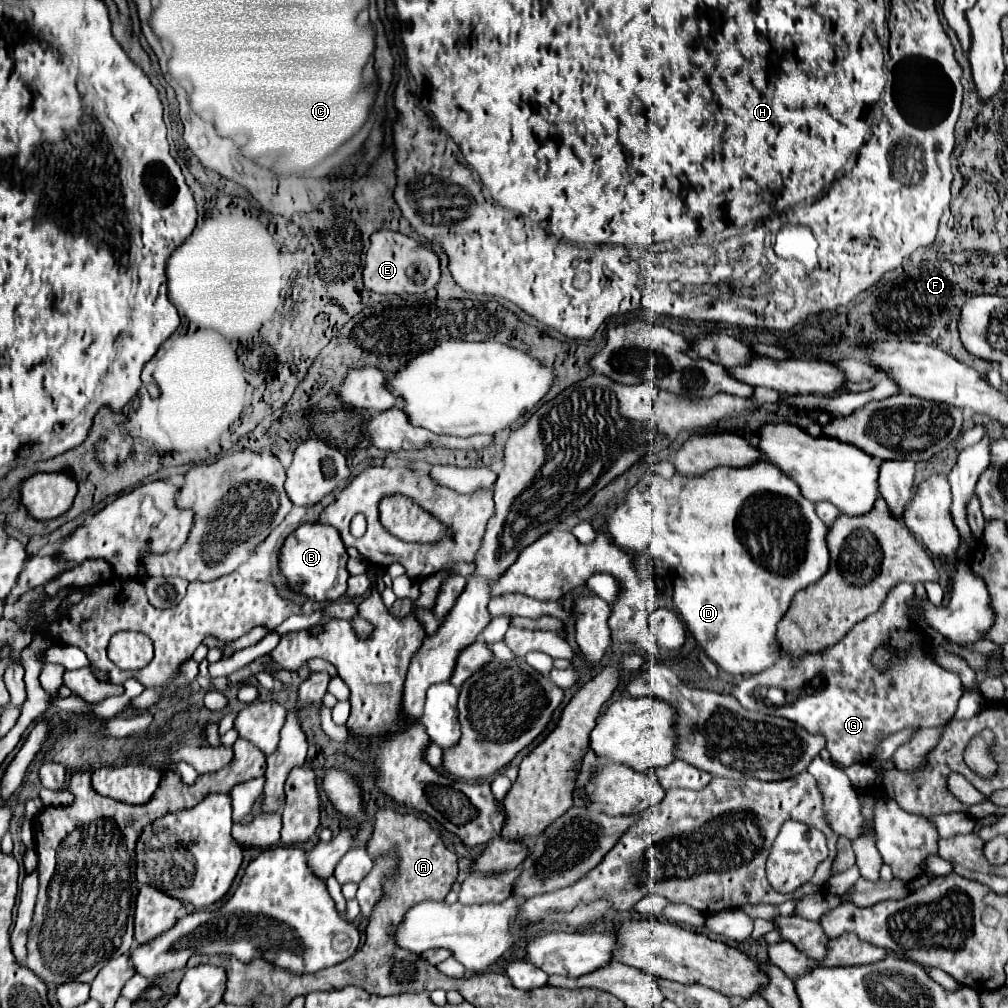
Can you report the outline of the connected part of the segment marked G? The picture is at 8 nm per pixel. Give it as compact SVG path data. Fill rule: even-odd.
M898 583L898 587L890 589L882 607L874 615L856 623L840 639L840 643L836 643L834 647L828 647L820 655L806 655L796 665L788 657L782 657L774 667L744 679L734 689L734 697L742 703L742 707L766 713L766 689L780 687L786 695L786 701L780 707L772 707L772 715L778 715L778 717L784 717L792 723L798 723L808 733L824 735L826 749L832 755L832 759L840 761L846 767L852 765L852 763L872 761L874 751L880 745L880 741L886 739L888 735L908 727L908 725L936 727L936 725L946 723L956 713L956 705L958 705L958 699L962 697L964 689L962 689L962 683L960 683L958 675L948 673L946 669L938 667L934 661L928 659L926 651L928 651L930 643L924 641L924 633L914 631L916 627L906 623L906 619L902 619L902 599L908 599L910 595L914 595L914 585ZM880 645L892 647L894 653L896 653L896 661L886 673L880 673L870 663L870 657L872 657L874 649L880 647Z

